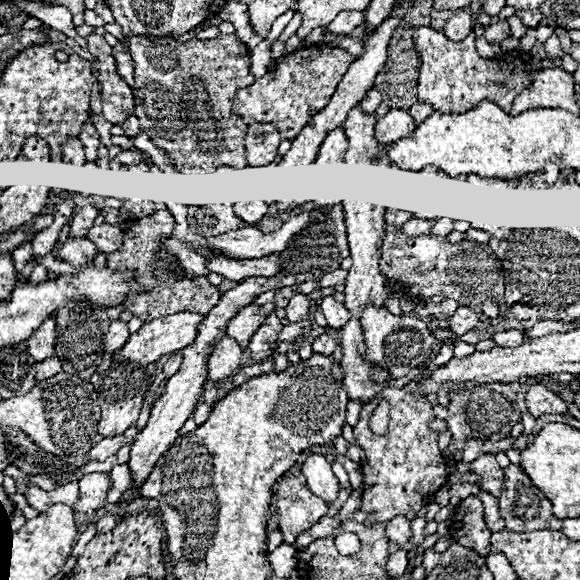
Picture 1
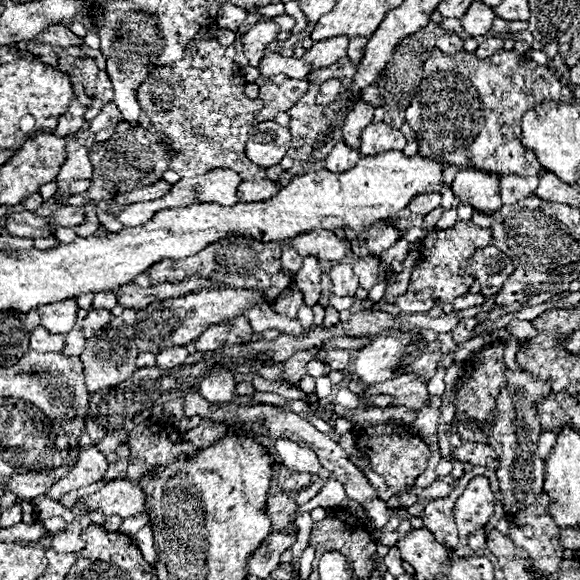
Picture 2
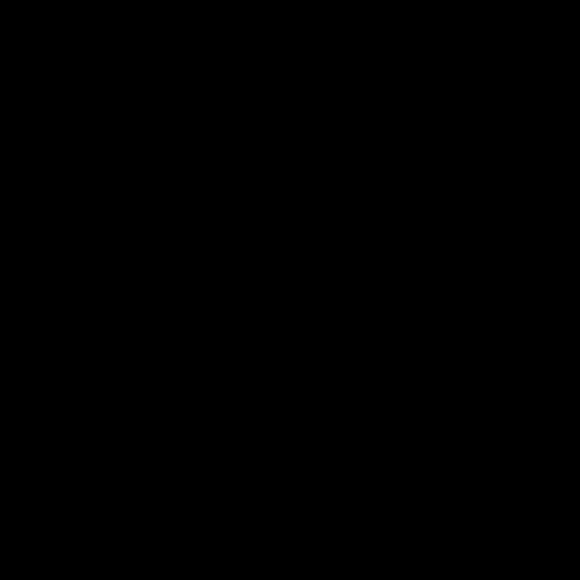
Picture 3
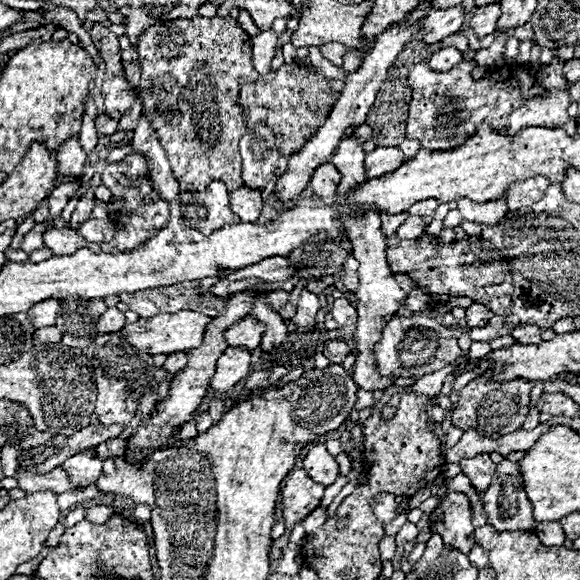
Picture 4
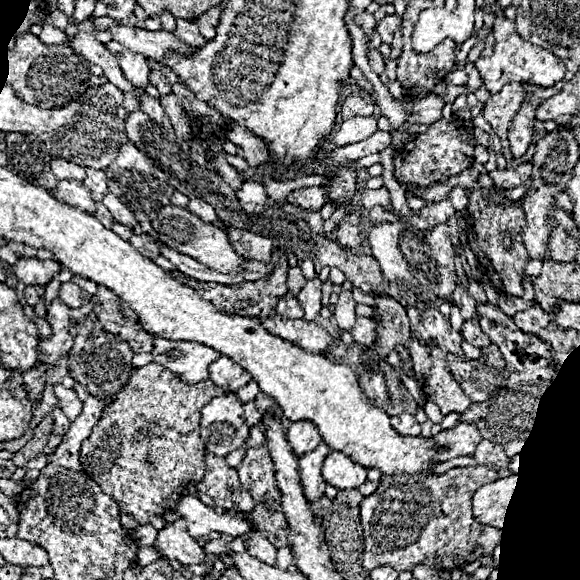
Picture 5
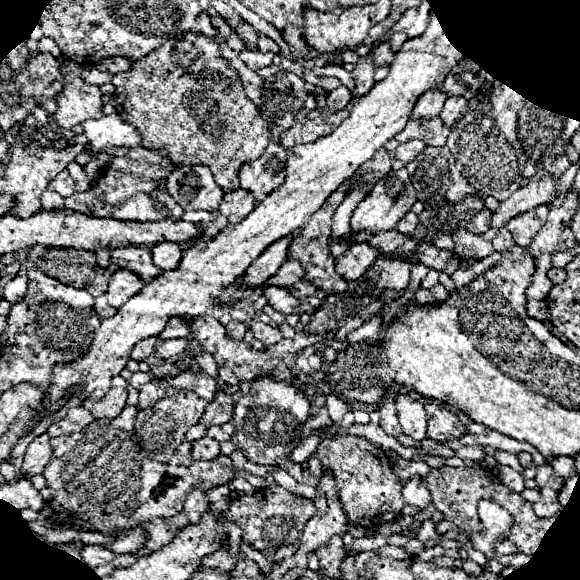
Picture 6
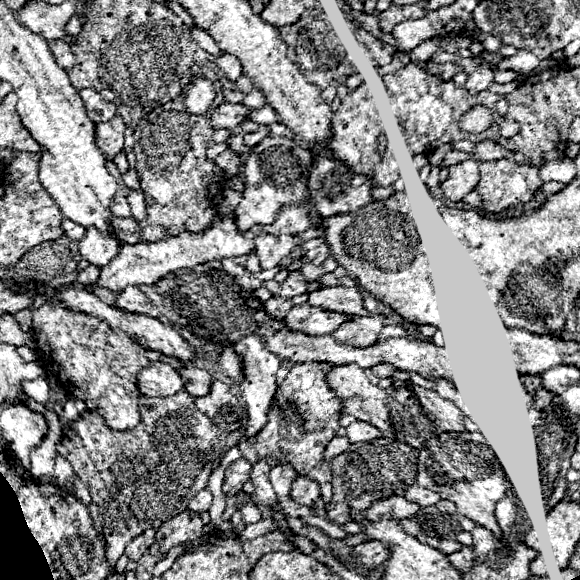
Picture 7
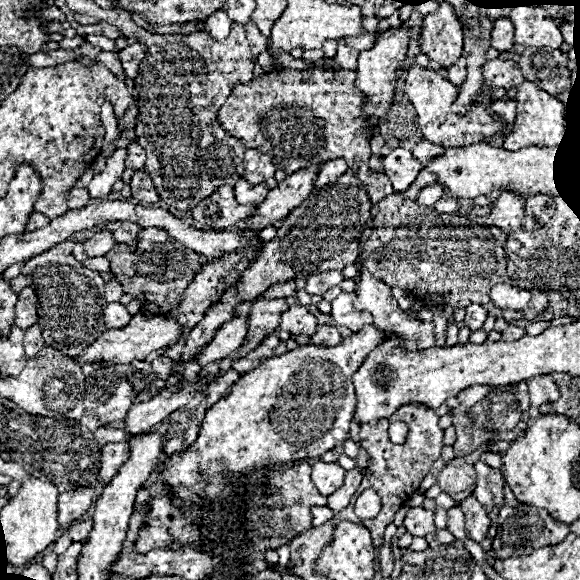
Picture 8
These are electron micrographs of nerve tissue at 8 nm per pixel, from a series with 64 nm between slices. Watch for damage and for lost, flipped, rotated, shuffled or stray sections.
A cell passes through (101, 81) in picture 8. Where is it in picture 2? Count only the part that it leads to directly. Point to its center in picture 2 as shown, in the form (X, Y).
(24, 98)

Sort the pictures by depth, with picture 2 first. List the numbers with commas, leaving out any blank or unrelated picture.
2, 5, 6, 4, 1, 7, 8

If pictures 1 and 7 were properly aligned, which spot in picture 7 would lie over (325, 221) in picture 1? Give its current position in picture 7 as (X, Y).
(173, 301)

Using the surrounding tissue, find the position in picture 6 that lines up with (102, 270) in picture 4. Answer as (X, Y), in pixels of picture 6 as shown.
(366, 125)

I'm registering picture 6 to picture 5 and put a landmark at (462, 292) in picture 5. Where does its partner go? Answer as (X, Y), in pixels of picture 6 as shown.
(239, 456)

